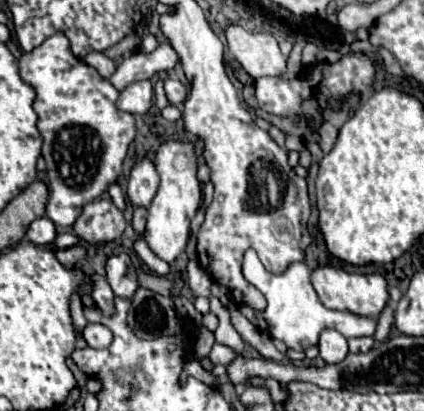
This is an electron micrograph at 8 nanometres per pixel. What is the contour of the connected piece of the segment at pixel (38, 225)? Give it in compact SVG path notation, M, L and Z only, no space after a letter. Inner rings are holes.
M40 217L40 219L30 223L30 227L26 231L26 237L38 247L46 247L46 245L50 245L54 241L56 227L48 217Z

